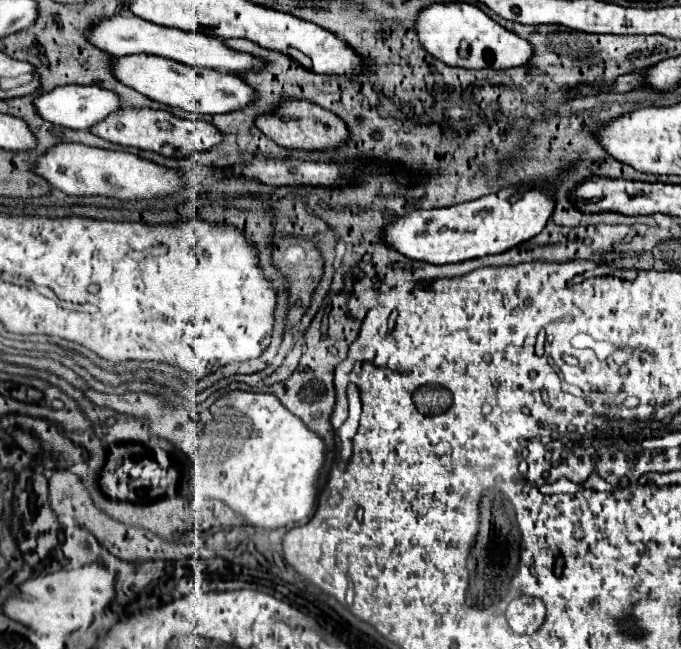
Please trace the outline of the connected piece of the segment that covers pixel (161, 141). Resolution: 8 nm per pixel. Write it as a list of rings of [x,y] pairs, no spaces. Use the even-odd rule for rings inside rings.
[[[120,108],[120,112],[114,112],[112,116],[106,116],[106,120],[100,120],[96,128],[90,128],[92,134],[120,144],[120,146],[132,146],[140,150],[152,150],[168,158],[184,158],[192,152],[202,152],[212,148],[214,144],[222,142],[222,134],[208,122],[192,122],[184,118],[176,118],[168,110],[154,110],[154,108]]]

